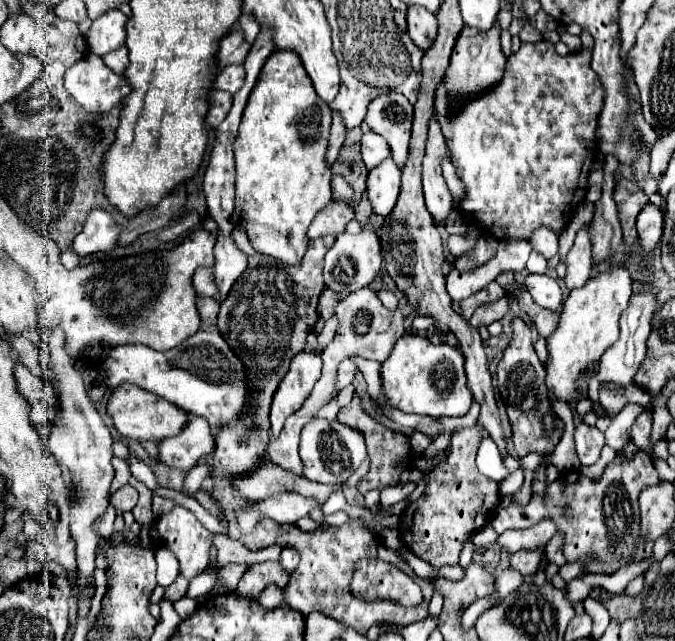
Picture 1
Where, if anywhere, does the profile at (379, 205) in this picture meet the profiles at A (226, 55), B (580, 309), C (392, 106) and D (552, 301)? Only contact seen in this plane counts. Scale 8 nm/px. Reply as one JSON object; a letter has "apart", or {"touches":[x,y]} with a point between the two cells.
{"A":"apart","B":"apart","C":{"touches":[394,162]},"D":"apart"}

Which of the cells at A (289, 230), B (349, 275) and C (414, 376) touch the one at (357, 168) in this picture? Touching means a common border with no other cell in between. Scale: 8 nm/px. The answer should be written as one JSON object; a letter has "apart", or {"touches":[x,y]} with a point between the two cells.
{"A":{"touches":[330,183]},"B":"apart","C":"apart"}

